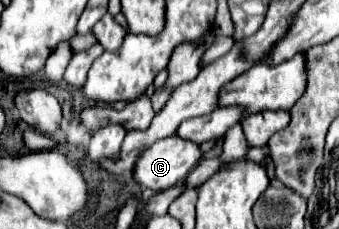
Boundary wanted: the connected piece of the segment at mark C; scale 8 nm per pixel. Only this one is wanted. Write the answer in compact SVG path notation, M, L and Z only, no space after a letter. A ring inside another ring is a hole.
M170 136L154 142L140 154L134 166L134 182L154 192L176 186L198 164L200 148L188 140Z

